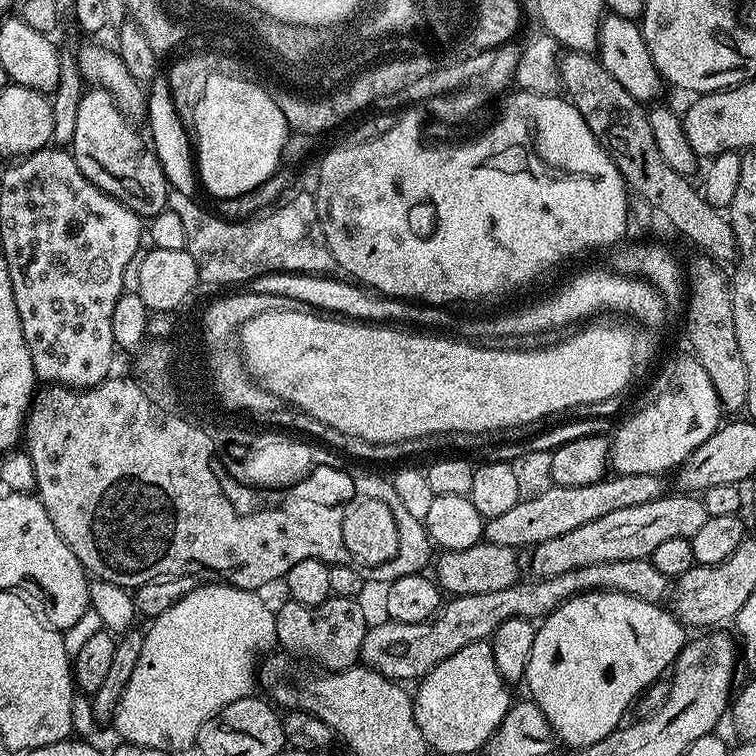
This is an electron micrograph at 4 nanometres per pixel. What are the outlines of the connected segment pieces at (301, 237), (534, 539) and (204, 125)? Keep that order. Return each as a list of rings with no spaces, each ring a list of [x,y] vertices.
[[[173,190],[169,191],[167,211],[178,214],[182,226],[186,229],[186,242],[188,243],[186,251],[194,258],[196,269],[203,283],[244,286],[248,281],[258,278],[259,275],[271,272],[328,274],[336,268],[334,254],[324,241],[320,206],[311,191],[298,193],[289,204],[281,203],[279,207],[267,214],[261,214],[251,220],[235,222],[221,218],[215,211],[207,212],[202,205],[196,204],[196,201],[195,195],[187,196]]]
[[[638,474],[619,475],[611,478],[605,478],[598,483],[590,483],[586,486],[551,485],[539,491],[534,498],[521,499],[513,509],[506,511],[505,514],[485,521],[485,543],[517,550],[523,549],[522,546],[533,548],[544,541],[549,541],[550,538],[568,534],[587,522],[597,521],[598,518],[612,514],[615,510],[632,508],[650,500],[656,500],[664,492],[663,479],[660,476]]]
[[[214,74],[206,80],[206,90],[197,102],[190,120],[196,123],[194,130],[194,155],[198,161],[198,180],[210,195],[220,200],[230,200],[234,196],[244,196],[250,190],[262,186],[266,178],[275,174],[285,159],[290,129],[282,110],[276,107],[276,101],[268,100],[259,88],[252,83],[242,84],[238,80],[230,80],[222,74]]]

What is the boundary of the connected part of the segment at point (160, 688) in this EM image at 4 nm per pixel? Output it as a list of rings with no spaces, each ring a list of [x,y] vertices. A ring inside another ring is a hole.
[[[223,582],[204,583],[201,583],[193,592],[186,594],[178,602],[174,602],[174,606],[170,606],[170,610],[166,610],[166,614],[155,617],[149,623],[152,625],[146,628],[144,632],[144,645],[142,646],[142,658],[138,658],[138,666],[134,666],[134,674],[130,674],[130,682],[126,682],[124,696],[116,707],[114,725],[116,724],[116,732],[120,735],[119,739],[121,741],[149,746],[173,746],[172,744],[195,745],[198,738],[198,730],[202,730],[202,726],[211,718],[213,712],[221,712],[226,706],[230,706],[230,702],[238,702],[242,697],[249,695],[253,691],[252,680],[254,684],[254,673],[258,668],[256,655],[264,651],[264,653],[267,653],[269,651],[267,648],[270,646],[273,647],[276,644],[276,618],[273,609],[271,607],[268,609],[256,597],[259,595],[255,591],[247,588],[233,588],[232,585]]]

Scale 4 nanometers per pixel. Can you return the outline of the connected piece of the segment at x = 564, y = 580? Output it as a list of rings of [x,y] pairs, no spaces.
[[[622,558],[610,562],[598,562],[594,566],[575,568],[566,574],[558,574],[537,579],[536,584],[517,582],[506,590],[470,594],[469,596],[452,596],[443,605],[442,611],[435,618],[424,620],[420,624],[398,622],[385,619],[384,624],[373,623],[366,638],[362,638],[360,660],[367,667],[382,673],[387,680],[397,682],[419,681],[438,662],[458,654],[462,646],[470,646],[479,640],[488,640],[496,633],[498,626],[512,616],[522,616],[533,622],[550,615],[558,606],[562,606],[571,596],[582,592],[621,592],[642,598],[651,604],[660,604],[670,596],[670,577],[662,574],[648,558]]]

